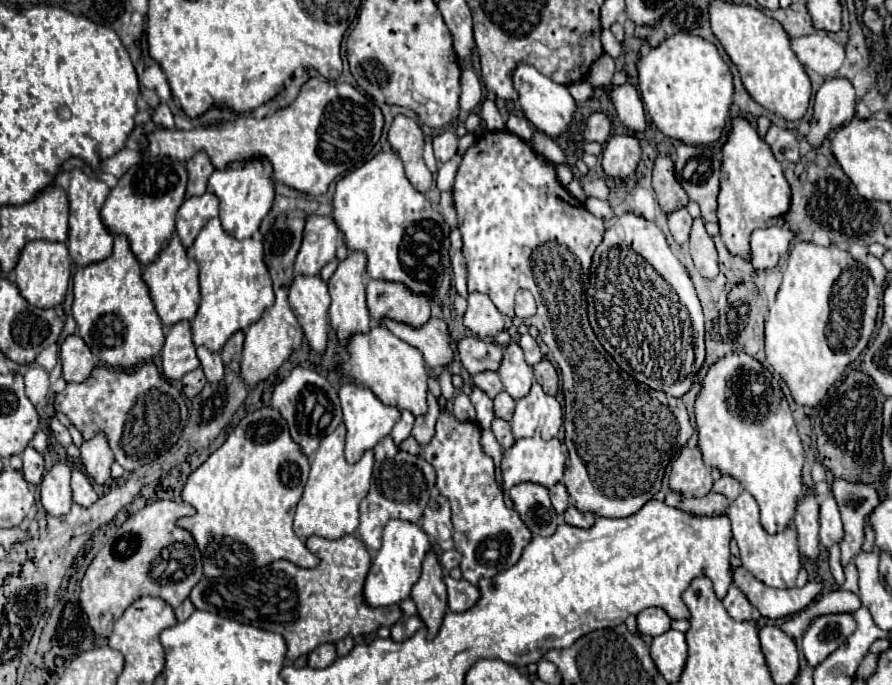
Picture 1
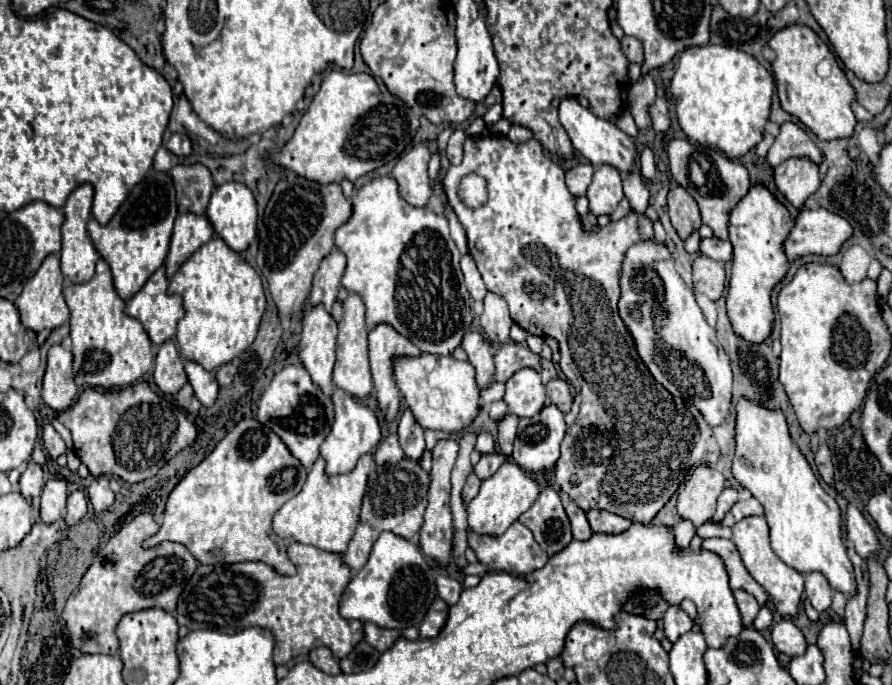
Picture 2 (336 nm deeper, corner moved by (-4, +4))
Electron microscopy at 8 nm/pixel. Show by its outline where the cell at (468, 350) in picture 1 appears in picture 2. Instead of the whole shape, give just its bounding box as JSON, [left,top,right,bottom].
[495,342,539,382]

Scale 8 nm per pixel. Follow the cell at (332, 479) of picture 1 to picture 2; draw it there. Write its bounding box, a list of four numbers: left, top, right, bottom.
[273,454,373,552]

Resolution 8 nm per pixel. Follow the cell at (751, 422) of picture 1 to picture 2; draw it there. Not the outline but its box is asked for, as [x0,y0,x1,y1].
[731,396,855,594]

